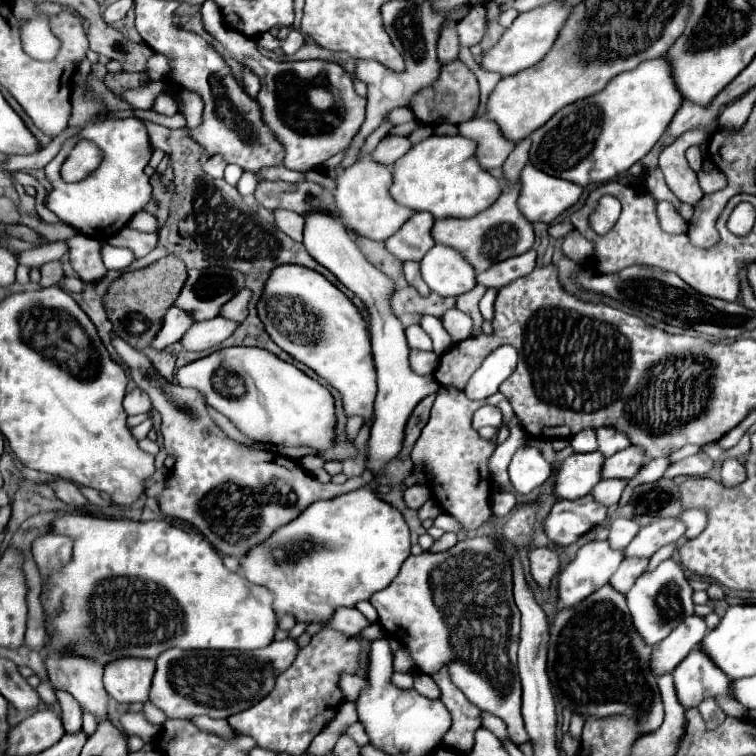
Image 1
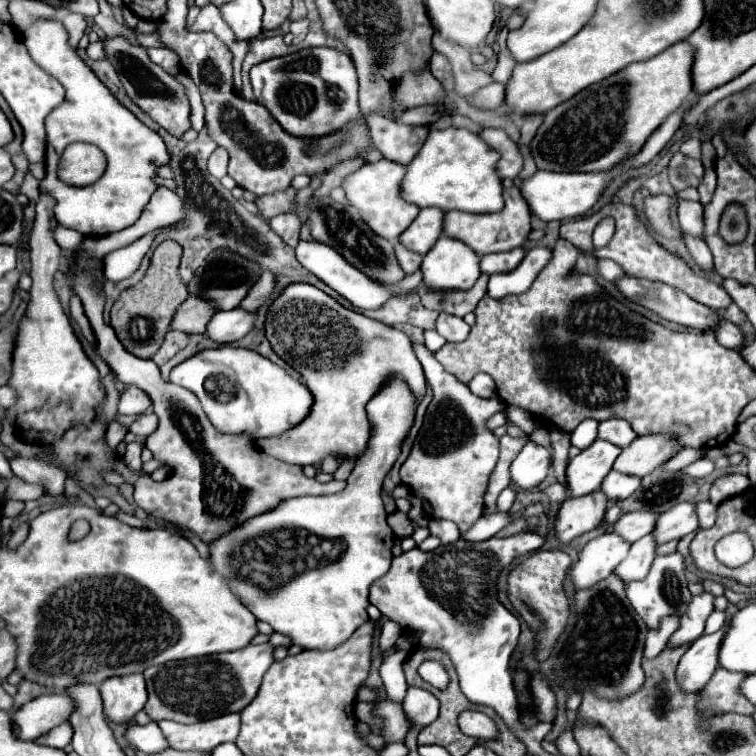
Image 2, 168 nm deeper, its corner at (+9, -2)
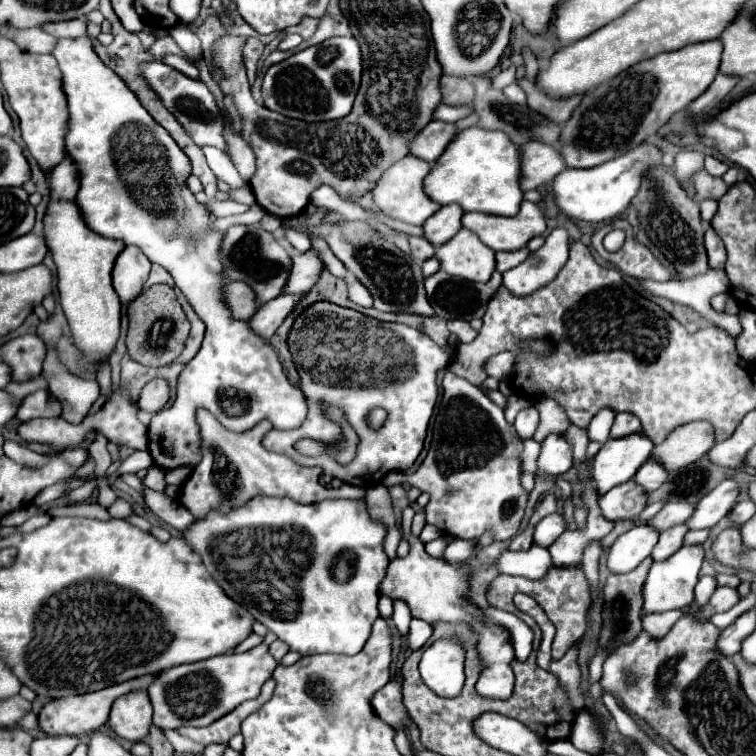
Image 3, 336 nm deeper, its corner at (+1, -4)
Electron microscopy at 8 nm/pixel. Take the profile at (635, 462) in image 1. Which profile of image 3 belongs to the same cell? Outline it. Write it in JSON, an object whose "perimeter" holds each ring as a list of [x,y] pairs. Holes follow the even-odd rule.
{"perimeter":[[[688,422],[674,428],[666,440],[654,446],[650,460],[672,472],[702,458],[714,446],[714,430],[708,422]]]}

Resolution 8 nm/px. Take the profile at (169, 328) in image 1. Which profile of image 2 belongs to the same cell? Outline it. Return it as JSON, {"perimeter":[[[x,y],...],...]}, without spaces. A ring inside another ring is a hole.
{"perimeter":[[[188,296],[184,304],[174,314],[170,330],[180,330],[186,334],[204,334],[208,320],[218,312],[216,304],[200,298],[200,296]]]}

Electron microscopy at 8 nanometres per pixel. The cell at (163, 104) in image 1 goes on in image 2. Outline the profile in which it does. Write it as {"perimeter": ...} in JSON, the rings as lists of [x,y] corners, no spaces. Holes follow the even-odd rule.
{"perimeter":[[[112,38],[104,40],[106,56],[114,62],[114,66],[120,66],[120,82],[126,90],[126,94],[146,112],[152,116],[154,122],[158,122],[166,132],[180,138],[186,130],[192,128],[190,124],[190,102],[186,96],[186,88],[166,70],[150,62],[146,50],[142,46],[128,44],[124,38]]]}

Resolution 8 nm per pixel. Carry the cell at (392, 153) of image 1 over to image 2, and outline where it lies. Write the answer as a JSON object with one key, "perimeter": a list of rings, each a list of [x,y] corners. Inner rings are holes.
{"perimeter":[[[370,114],[368,124],[374,146],[384,154],[384,158],[400,164],[410,164],[430,134],[428,126],[396,124],[394,120],[378,114]]]}

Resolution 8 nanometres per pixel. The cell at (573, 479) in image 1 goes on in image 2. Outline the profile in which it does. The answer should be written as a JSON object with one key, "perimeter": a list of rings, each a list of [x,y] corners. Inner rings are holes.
{"perimeter":[[[594,440],[592,446],[588,446],[578,456],[574,456],[566,470],[568,494],[586,496],[598,490],[604,478],[608,476],[608,472],[612,470],[612,464],[620,452],[622,448],[606,440]]]}

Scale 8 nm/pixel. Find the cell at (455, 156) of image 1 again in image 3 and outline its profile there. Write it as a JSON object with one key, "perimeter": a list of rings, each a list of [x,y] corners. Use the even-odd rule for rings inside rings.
{"perimeter":[[[478,126],[460,130],[444,154],[432,164],[432,170],[428,172],[428,178],[424,178],[424,194],[432,198],[436,204],[458,204],[464,212],[484,212],[484,214],[498,214],[498,216],[512,216],[512,210],[520,208],[522,202],[522,190],[518,186],[518,146],[508,140],[506,134],[484,130]]]}

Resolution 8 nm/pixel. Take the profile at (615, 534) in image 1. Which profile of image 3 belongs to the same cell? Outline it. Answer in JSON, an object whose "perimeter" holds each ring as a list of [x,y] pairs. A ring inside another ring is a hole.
{"perimeter":[[[668,502],[654,518],[648,520],[648,526],[654,526],[658,532],[664,532],[676,524],[684,524],[690,518],[692,510],[694,506],[688,506],[686,502]]]}

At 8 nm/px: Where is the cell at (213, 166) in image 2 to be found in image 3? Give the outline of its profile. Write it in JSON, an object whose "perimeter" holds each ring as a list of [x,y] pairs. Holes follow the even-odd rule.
{"perimeter":[[[226,132],[226,144],[228,144],[228,152],[226,154],[230,156],[230,160],[236,166],[238,174],[248,182],[248,178],[256,170],[256,158],[254,158],[250,146],[236,132]]]}

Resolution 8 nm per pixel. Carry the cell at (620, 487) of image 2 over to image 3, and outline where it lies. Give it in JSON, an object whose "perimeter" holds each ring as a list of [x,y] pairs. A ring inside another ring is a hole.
{"perimeter":[[[646,460],[632,480],[638,482],[638,486],[642,486],[646,492],[652,492],[662,486],[664,478],[668,478],[668,472],[662,466],[658,466],[654,460]]]}

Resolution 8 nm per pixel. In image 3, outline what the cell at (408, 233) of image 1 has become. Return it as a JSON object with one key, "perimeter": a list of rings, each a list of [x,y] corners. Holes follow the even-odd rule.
{"perimeter":[[[448,204],[442,206],[436,214],[432,214],[432,218],[428,218],[428,222],[424,222],[424,238],[432,244],[432,246],[442,246],[444,242],[448,242],[460,228],[460,218],[462,218],[462,208],[456,204]]]}

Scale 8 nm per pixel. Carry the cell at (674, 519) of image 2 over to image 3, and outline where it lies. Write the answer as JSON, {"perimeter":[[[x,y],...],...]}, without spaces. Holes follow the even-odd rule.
{"perimeter":[[[724,480],[696,504],[694,514],[686,522],[688,530],[704,530],[718,524],[734,506],[736,496],[738,496],[738,484],[734,480]]]}

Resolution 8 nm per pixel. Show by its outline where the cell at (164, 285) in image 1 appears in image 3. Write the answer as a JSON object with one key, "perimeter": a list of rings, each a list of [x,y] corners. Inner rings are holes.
{"perimeter":[[[168,284],[150,286],[146,292],[142,292],[136,300],[130,302],[126,314],[128,314],[126,346],[132,360],[144,366],[166,366],[178,358],[188,338],[190,324],[180,302],[176,300],[172,286]]]}

